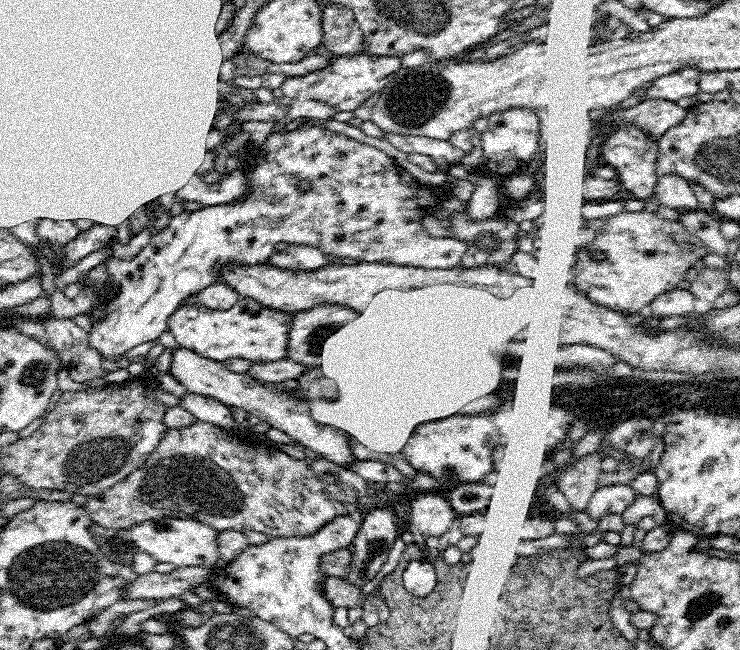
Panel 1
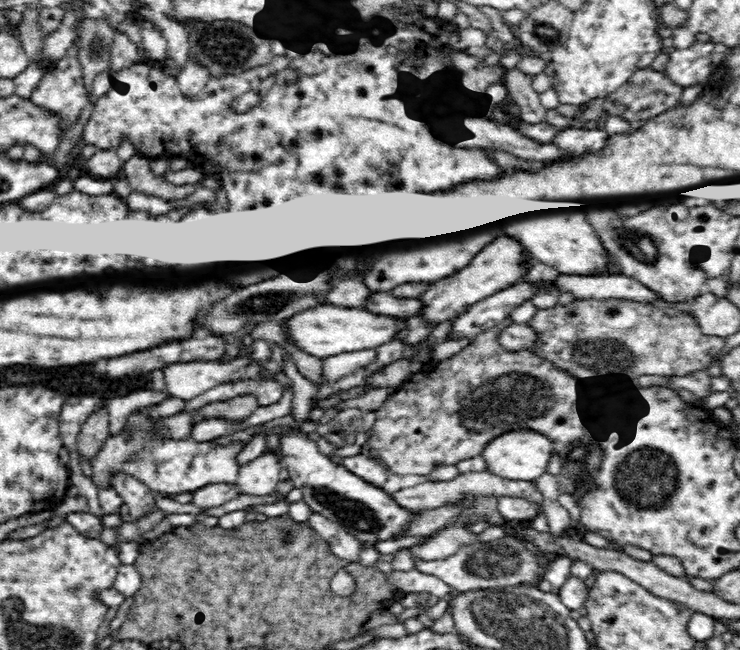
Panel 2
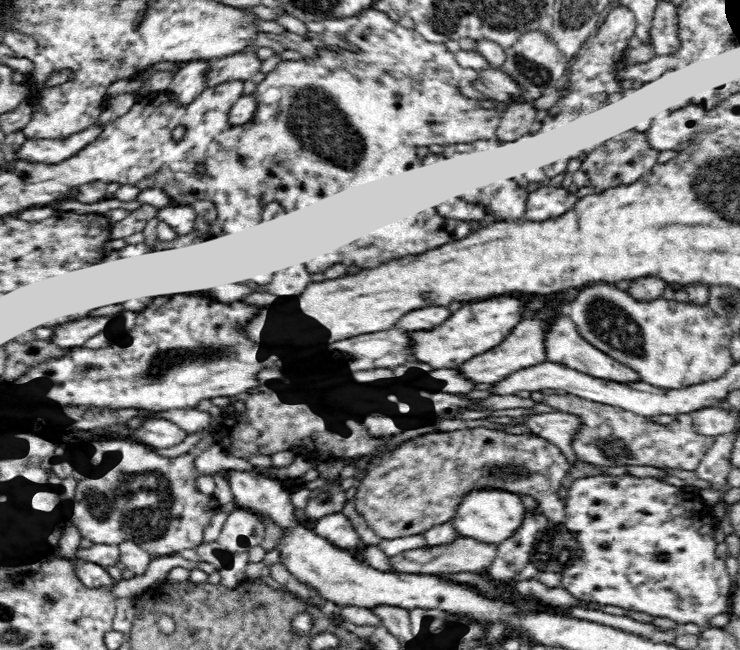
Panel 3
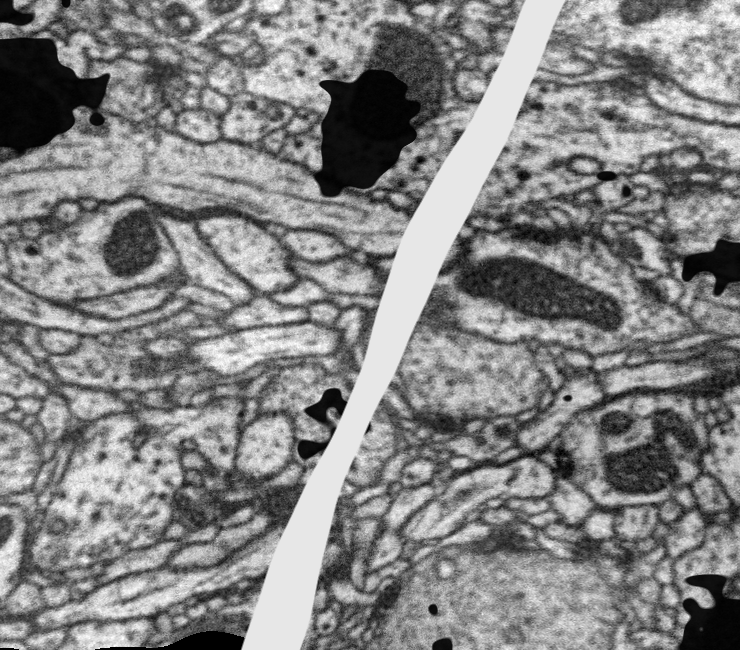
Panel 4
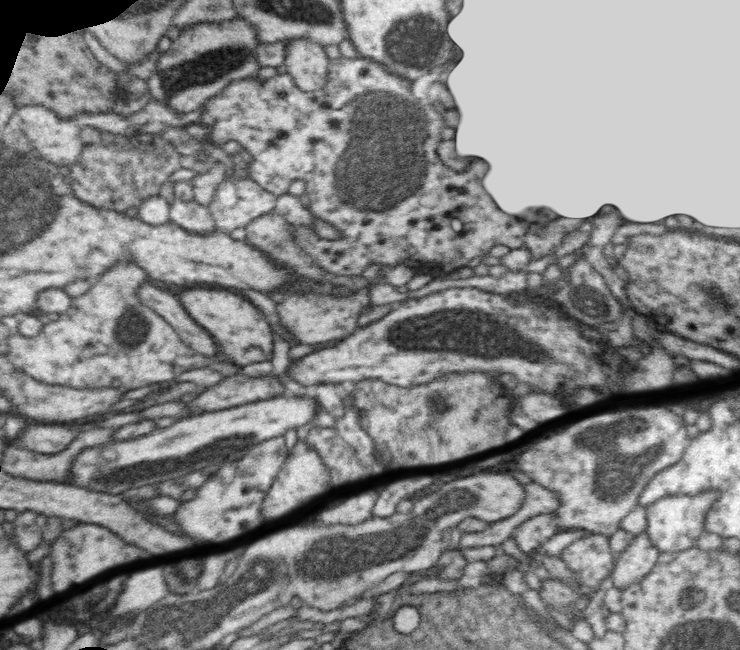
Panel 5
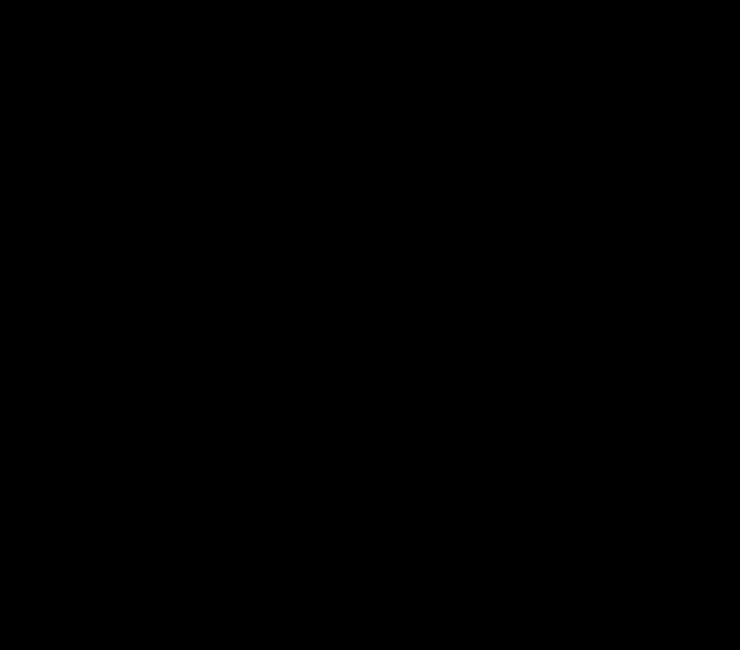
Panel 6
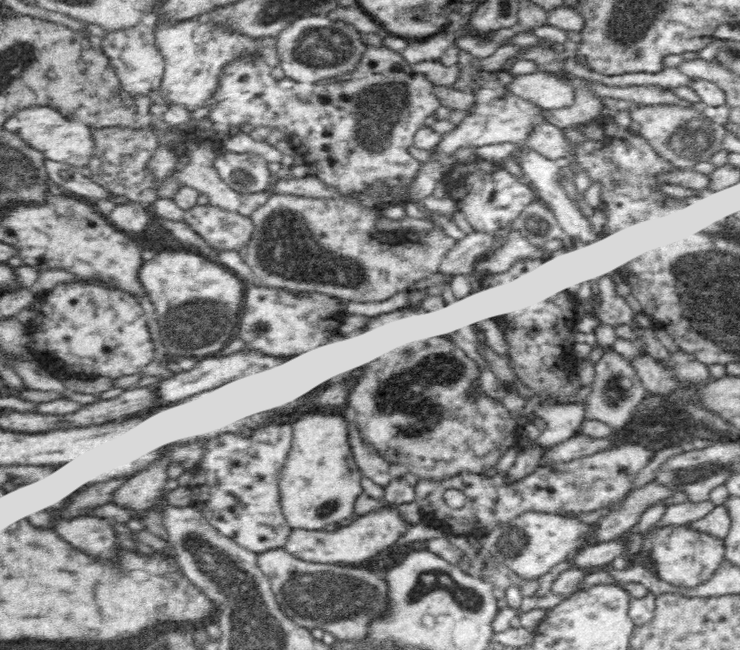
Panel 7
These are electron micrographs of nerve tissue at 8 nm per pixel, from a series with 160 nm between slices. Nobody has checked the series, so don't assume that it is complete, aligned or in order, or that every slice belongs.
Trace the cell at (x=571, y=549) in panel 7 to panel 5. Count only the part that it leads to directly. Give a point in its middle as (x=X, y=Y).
(x=324, y=566)

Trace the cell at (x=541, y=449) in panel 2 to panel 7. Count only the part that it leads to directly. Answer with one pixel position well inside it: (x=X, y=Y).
(x=319, y=483)

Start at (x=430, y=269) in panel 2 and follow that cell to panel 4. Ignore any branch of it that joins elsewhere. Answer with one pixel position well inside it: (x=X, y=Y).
(x=243, y=247)

